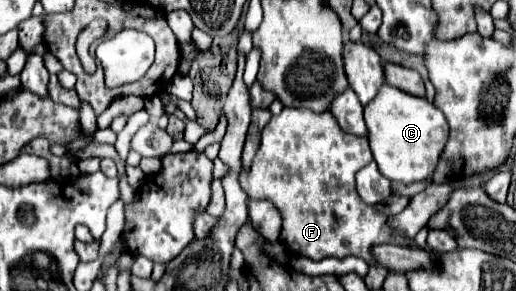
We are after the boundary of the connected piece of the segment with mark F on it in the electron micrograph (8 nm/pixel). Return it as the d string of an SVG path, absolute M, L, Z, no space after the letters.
M283 108L281 114L273 116L271 122L265 126L261 134L261 146L257 150L251 170L247 174L241 172L241 184L251 200L267 198L279 208L283 216L281 238L287 242L287 248L291 252L297 252L311 260L323 260L327 256L335 256L335 258L359 256L369 264L375 264L371 256L371 246L387 244L387 242L401 244L401 246L415 246L415 242L399 234L393 234L385 226L387 216L379 214L375 206L367 206L359 200L355 192L355 174L371 160L373 158L371 158L371 148L367 138L343 132L331 112L315 114L307 108Z

